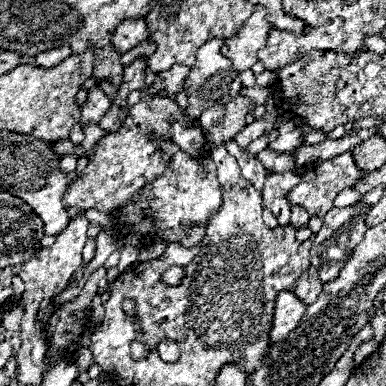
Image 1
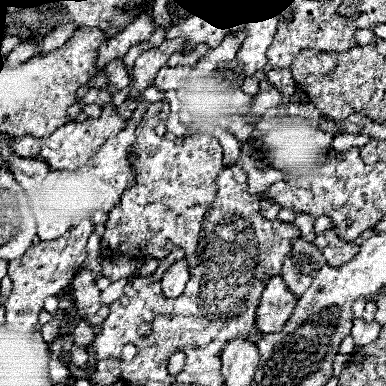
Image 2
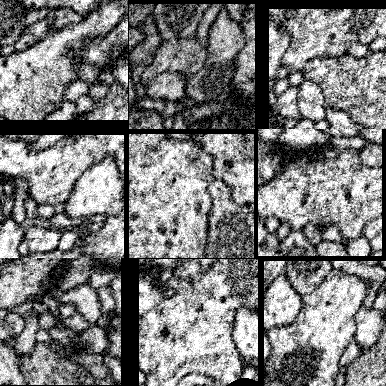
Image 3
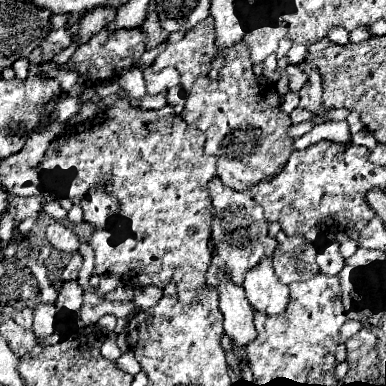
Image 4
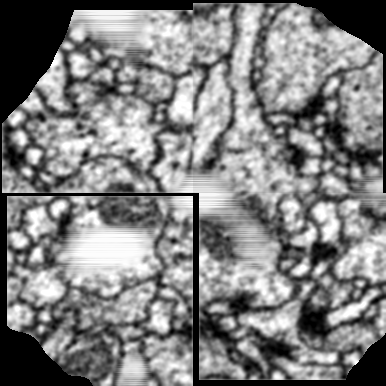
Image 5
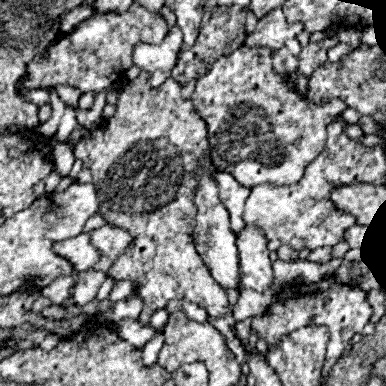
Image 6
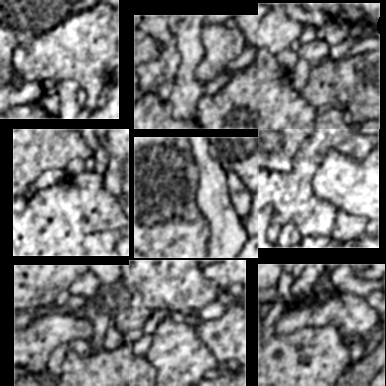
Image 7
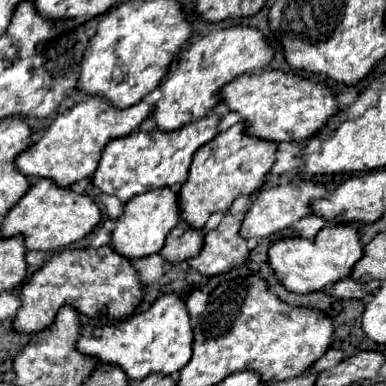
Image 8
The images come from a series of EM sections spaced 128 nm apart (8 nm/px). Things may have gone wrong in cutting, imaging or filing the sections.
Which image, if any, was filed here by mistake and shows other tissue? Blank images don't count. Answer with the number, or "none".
8

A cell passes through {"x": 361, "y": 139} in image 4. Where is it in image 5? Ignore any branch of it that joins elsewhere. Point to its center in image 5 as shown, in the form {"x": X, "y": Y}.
{"x": 18, "y": 139}

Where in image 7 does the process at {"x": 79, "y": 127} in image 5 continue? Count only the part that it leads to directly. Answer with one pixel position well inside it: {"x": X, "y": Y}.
{"x": 292, "y": 194}

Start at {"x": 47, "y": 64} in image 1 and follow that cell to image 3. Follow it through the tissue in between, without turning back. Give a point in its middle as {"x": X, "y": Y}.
{"x": 67, "y": 17}

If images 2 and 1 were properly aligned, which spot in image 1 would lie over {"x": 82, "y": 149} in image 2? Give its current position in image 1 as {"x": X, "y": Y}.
{"x": 81, "y": 152}

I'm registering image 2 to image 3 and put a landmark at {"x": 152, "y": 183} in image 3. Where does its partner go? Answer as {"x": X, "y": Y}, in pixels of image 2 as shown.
{"x": 152, "y": 178}

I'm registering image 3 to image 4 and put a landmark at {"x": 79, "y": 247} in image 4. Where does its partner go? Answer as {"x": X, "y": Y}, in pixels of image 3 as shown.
{"x": 70, "y": 253}

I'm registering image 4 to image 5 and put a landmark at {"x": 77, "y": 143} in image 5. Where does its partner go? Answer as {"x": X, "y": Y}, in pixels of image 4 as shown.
{"x": 323, "y": 171}

